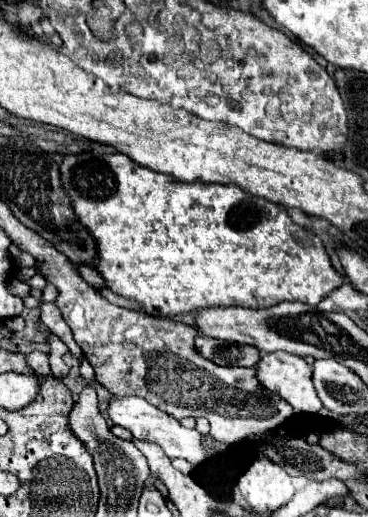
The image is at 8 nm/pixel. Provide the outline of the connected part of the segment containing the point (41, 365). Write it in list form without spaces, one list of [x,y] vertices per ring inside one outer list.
[[[34,350],[34,352],[30,352],[30,356],[26,356],[26,360],[28,360],[30,368],[36,374],[40,374],[40,376],[54,376],[50,366],[48,366],[48,354],[44,354],[40,350]]]

